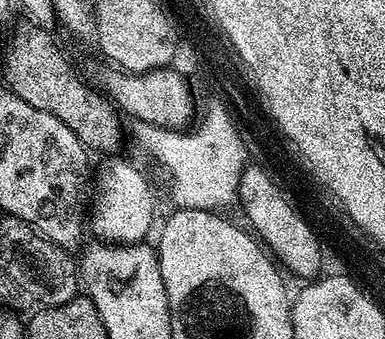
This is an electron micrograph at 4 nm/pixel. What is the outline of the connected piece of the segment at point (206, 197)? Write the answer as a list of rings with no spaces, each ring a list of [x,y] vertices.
[[[206,94],[201,101],[199,99],[194,108],[194,116],[191,133],[184,128],[135,121],[132,124],[132,138],[137,148],[156,160],[172,178],[170,194],[175,207],[222,212],[238,200],[237,182],[248,164],[248,153],[241,136],[230,121],[230,116],[215,95]]]

